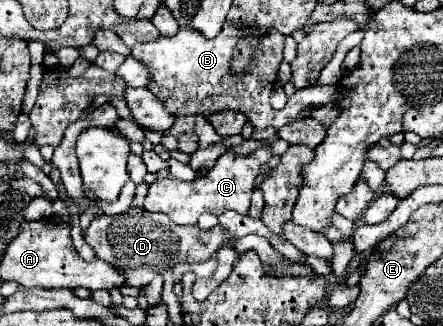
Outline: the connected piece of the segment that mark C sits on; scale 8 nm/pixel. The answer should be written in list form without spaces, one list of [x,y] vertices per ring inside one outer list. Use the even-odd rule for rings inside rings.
[[[257,149],[247,157],[241,157],[233,151],[227,151],[221,155],[215,163],[215,167],[205,175],[199,177],[193,183],[175,179],[175,177],[157,177],[147,191],[147,197],[143,201],[145,211],[159,211],[169,215],[169,219],[177,225],[195,225],[197,217],[201,213],[213,213],[221,215],[225,211],[237,211],[237,213],[247,213],[249,211],[249,197],[253,193],[253,181],[259,171],[259,163],[267,163],[271,157],[271,151]]]

